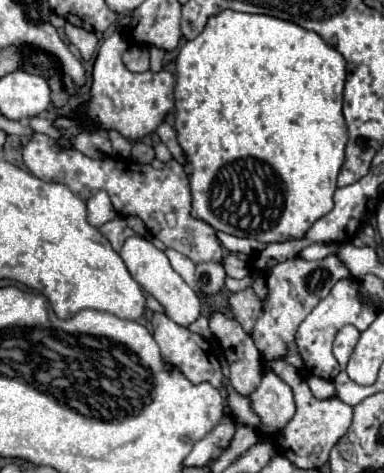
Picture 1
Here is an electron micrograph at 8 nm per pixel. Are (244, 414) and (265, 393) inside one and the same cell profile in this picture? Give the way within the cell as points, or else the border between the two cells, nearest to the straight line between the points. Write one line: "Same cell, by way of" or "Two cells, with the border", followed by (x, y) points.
Two cells, with the border (249, 397), (254, 412), (256, 412), (256, 414), (258, 414), (258, 416), (260, 416), (260, 418), (262, 419), (262, 425), (258, 428)

